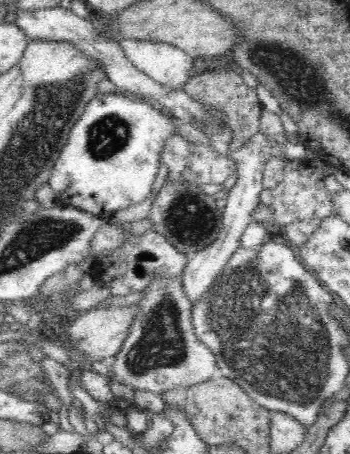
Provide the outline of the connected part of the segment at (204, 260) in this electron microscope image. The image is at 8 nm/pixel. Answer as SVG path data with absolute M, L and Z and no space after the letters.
M259 133L246 142L242 148L229 152L230 156L237 162L238 177L234 187L226 196L228 202L223 209L222 230L220 230L218 238L210 246L198 250L190 257L182 274L185 295L193 305L200 302L200 300L204 300L206 290L226 270L229 258L241 245L241 236L244 234L245 228L253 222L252 211L259 206L260 194L262 190L265 190L263 186L263 168L266 161L272 156L274 150L272 142L274 141L274 136L267 137Z

